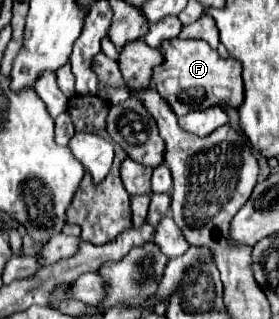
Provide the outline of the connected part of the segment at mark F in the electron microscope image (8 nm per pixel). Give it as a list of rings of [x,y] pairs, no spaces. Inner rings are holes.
[[[174,38],[174,40],[168,40],[168,42],[162,44],[162,54],[164,54],[164,64],[156,66],[152,80],[156,84],[158,94],[170,104],[170,108],[174,110],[176,116],[184,116],[184,114],[188,114],[192,110],[204,110],[204,108],[220,106],[220,104],[224,104],[224,108],[226,106],[238,108],[240,102],[244,100],[244,86],[242,86],[242,78],[240,78],[240,72],[242,72],[240,62],[234,60],[234,58],[222,58],[206,42],[202,42],[202,40],[180,40],[180,38]]]

